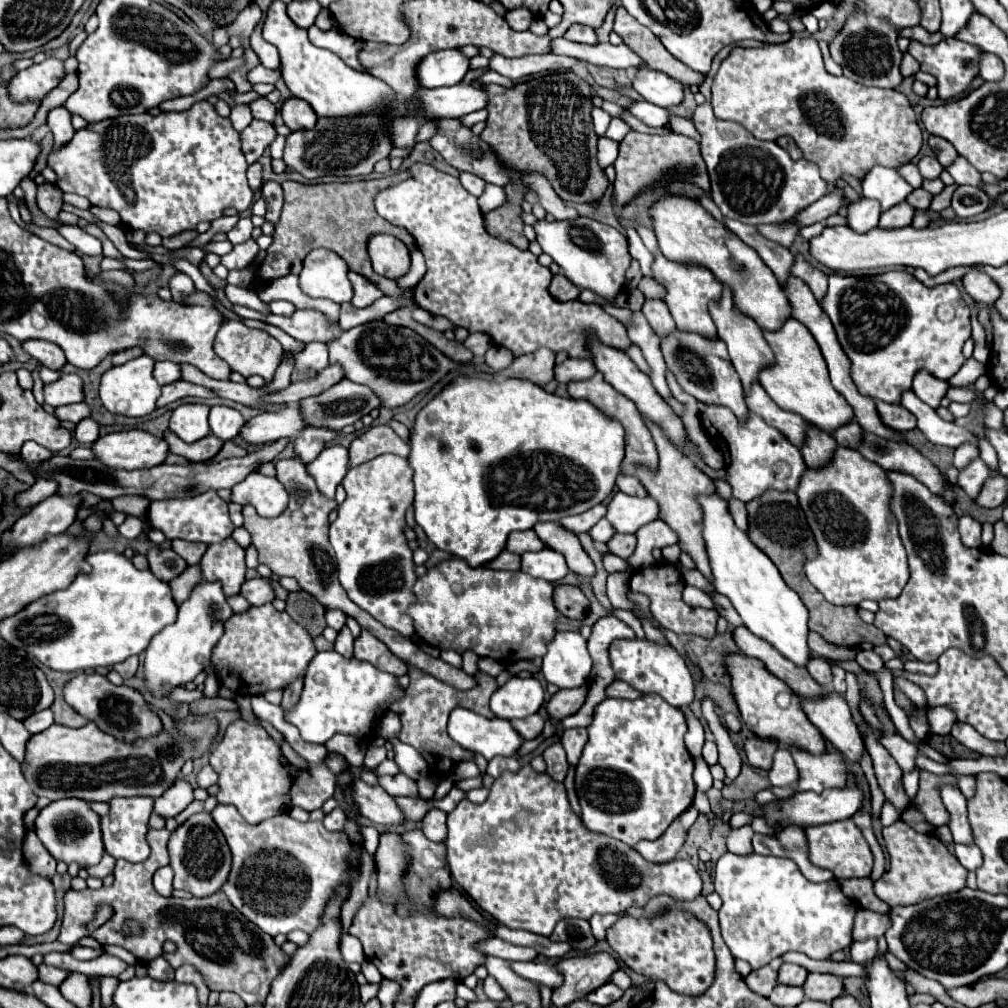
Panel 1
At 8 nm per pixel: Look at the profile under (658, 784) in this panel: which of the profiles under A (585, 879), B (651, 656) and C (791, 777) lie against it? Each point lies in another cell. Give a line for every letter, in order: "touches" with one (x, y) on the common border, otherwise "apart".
A: touches (605, 834)
B: touches (664, 699)
C: apart

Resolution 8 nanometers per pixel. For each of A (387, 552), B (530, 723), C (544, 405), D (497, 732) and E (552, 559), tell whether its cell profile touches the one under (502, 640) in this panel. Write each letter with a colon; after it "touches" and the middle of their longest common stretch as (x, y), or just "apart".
A: touches (412, 604)
B: apart
C: touches (468, 563)
D: apart
E: touches (537, 577)

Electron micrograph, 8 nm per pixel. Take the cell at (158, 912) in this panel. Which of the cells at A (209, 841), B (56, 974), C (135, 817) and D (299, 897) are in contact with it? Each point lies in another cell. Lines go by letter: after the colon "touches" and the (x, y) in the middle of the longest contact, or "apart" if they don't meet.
A: touches (168, 849)
B: apart
C: touches (141, 860)
D: touches (244, 915)

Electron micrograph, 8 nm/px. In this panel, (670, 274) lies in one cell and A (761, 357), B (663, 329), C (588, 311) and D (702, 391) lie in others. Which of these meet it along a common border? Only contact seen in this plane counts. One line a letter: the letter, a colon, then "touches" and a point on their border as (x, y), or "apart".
A: touches (710, 313)
B: touches (669, 312)
C: apart
D: touches (697, 333)

